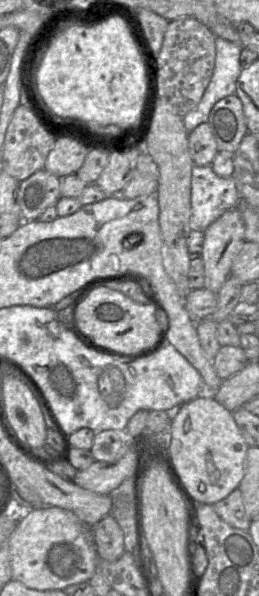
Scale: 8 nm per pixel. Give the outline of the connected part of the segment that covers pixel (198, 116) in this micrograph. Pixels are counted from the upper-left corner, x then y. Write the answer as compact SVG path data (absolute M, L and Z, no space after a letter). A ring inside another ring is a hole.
M220 37L215 39L216 57L213 75L199 104L187 113L184 126L188 133L202 123L207 123L214 105L236 93L236 81L241 73L242 47Z

